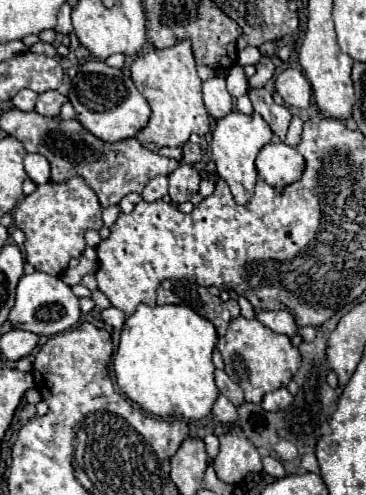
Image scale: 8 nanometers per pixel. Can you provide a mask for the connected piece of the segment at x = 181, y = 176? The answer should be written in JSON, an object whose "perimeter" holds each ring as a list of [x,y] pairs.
{"perimeter":[[[180,163],[172,173],[170,173],[170,197],[174,203],[184,203],[190,201],[194,193],[198,193],[200,185],[200,175],[194,165]]]}

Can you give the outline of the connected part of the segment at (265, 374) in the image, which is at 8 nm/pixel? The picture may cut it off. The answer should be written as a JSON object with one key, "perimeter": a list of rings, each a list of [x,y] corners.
{"perimeter":[[[232,319],[226,335],[218,341],[218,351],[222,353],[226,365],[224,371],[244,389],[244,397],[250,403],[260,403],[266,393],[286,387],[300,367],[298,347],[294,347],[286,335],[274,333],[258,319]]]}

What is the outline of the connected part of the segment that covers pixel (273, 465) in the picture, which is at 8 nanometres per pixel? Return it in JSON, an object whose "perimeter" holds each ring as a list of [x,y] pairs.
{"perimeter":[[[262,457],[262,463],[264,463],[264,473],[268,473],[268,475],[272,475],[272,477],[284,477],[286,475],[286,471],[284,471],[284,467],[282,467],[282,463],[276,459],[276,457]]]}

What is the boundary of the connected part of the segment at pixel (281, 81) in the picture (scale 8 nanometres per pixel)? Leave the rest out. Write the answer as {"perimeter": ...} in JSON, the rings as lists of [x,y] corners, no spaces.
{"perimeter":[[[292,67],[284,69],[276,79],[276,91],[288,107],[298,107],[298,109],[310,107],[312,87],[306,75],[298,69],[292,69]]]}

